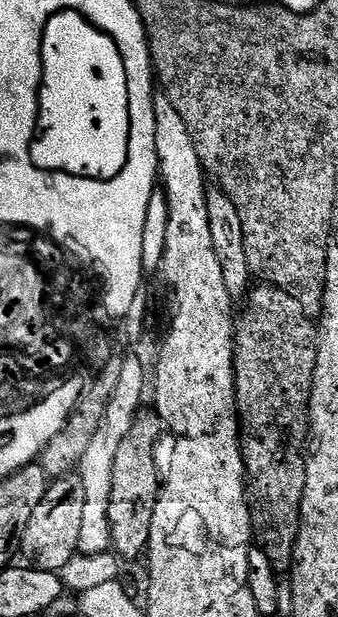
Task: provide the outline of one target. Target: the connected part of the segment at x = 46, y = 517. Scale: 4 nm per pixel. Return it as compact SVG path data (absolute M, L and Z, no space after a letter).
M80 474L62 475L50 482L43 501L39 501L35 514L31 516L31 522L28 523L21 542L20 554L26 555L29 558L26 560L37 570L61 573L64 566L79 554L79 532L83 529L83 501L87 501L87 493L83 493L83 481Z

